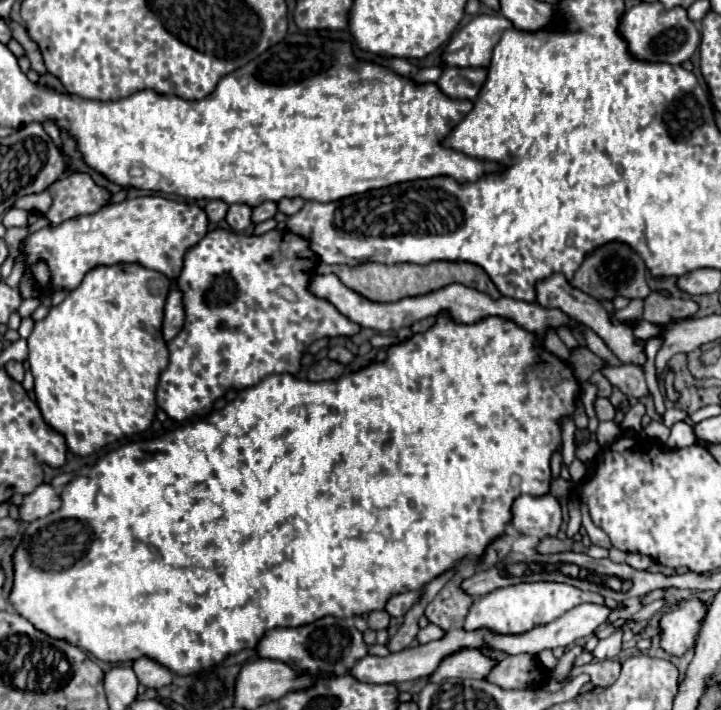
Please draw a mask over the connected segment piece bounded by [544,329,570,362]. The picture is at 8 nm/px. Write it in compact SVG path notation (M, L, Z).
M548 330L546 333L546 340L544 343L544 348L556 355L560 360L568 362L570 357L570 351L565 346L565 344L560 340L555 330Z

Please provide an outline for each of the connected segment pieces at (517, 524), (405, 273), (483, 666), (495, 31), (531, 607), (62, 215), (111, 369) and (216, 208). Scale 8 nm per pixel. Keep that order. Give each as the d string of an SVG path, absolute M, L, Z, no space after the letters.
M520 494L512 502L512 518L510 524L522 536L534 536L544 540L548 536L556 536L562 524L562 508L552 494L544 496L528 496Z
M366 262L364 266L356 266L356 270L348 270L348 266L326 266L330 272L334 272L342 284L346 284L350 290L362 294L364 298L372 302L398 302L408 296L422 296L434 290L440 290L448 284L464 284L468 288L474 288L478 292L488 294L490 298L498 300L500 292L480 270L480 266L466 264L466 262L430 262L428 266L412 266L412 264L396 264L396 266L380 266L376 262Z
M462 648L450 658L444 658L440 666L428 676L428 682L442 682L444 678L484 678L492 662L484 658L476 648Z
M480 14L454 34L442 58L448 66L488 68L492 50L508 28L512 28L512 22L502 14Z
M522 582L516 586L506 586L506 588L494 590L490 594L486 594L484 598L478 598L466 614L464 630L470 632L470 630L484 628L492 634L504 634L504 636L524 634L536 626L554 622L564 612L572 610L574 606L578 606L582 602L604 604L604 598L600 598L600 594L582 592L582 590L576 590L574 586L564 586L564 584L556 584L556 582L528 582L528 584Z
M78 172L56 180L48 186L48 192L54 202L44 216L52 222L52 226L80 214L98 212L110 198L110 194L96 186L88 174Z
M136 264L98 266L84 276L82 284L70 292L60 306L50 308L48 316L36 322L28 338L28 362L34 376L36 404L44 422L64 436L74 456L90 456L126 434L140 434L150 428L156 416L156 384L168 366L162 316L170 284L172 282L164 278L164 274L144 270Z
M210 200L206 204L206 208L204 208L204 212L208 214L208 220L214 222L214 224L218 224L218 222L224 220L226 210L228 210L228 204L226 202L216 202L216 200Z

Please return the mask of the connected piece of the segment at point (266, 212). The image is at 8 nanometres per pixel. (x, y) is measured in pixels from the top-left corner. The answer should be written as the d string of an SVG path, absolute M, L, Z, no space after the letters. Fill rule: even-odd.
M264 202L260 206L256 206L256 210L252 210L252 222L264 222L268 218L272 218L276 214L276 204L274 202Z

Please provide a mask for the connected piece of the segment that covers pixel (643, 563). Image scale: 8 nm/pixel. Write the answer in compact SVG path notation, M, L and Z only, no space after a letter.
M628 554L626 564L632 566L632 568L636 568L636 570L648 570L654 562L652 562L652 558L642 556L642 554Z

